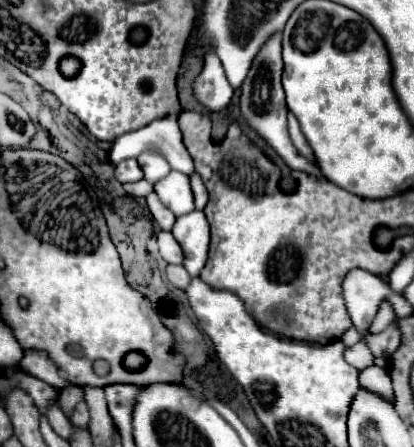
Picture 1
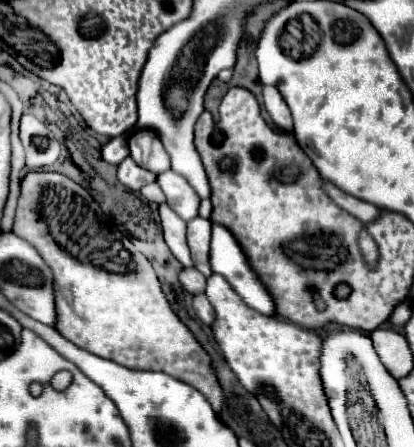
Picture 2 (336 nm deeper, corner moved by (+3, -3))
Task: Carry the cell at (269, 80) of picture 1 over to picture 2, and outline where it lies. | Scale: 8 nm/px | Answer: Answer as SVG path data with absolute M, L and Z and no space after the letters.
M324 182L324 190L326 190L326 194L342 208L342 210L346 210L346 212L350 212L352 216L356 216L360 222L372 222L372 220L376 220L378 216L380 216L380 208L378 206L374 206L374 204L370 204L370 202L364 202L364 200L358 200L358 198L354 198L354 196L350 196L350 194L346 194L346 192L342 192L340 188L336 188L334 184L330 184L330 182Z

